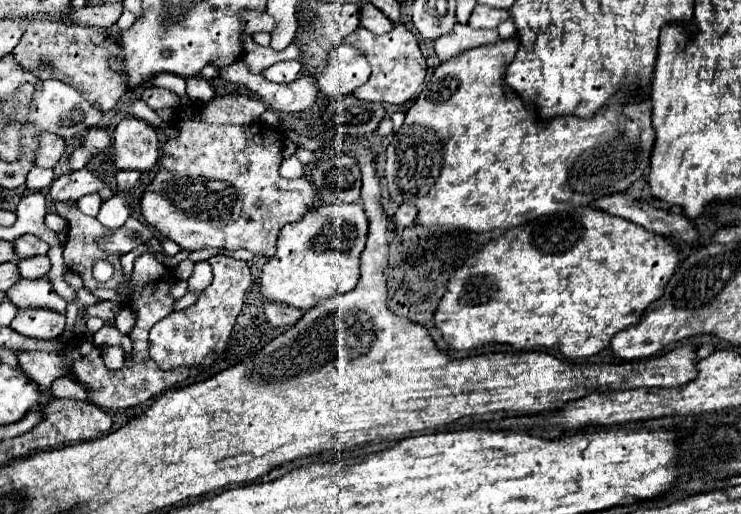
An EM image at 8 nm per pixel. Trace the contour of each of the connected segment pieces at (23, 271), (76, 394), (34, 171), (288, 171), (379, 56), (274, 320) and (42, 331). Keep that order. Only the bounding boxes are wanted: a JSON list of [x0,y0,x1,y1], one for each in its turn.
[[16,257,50,279],[50,377,88,401],[26,167,54,191],[280,155,310,179],[348,23,426,105],[264,303,302,327],[10,309,66,339]]

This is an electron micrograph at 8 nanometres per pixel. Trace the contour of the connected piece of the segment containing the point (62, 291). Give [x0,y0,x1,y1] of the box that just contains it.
[50,277,74,301]

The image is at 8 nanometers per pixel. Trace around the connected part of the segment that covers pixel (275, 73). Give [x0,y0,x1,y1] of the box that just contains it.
[262,61,302,83]

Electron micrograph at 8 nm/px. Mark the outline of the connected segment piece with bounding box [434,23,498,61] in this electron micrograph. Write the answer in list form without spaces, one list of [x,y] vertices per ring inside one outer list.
[[[456,23],[452,33],[442,35],[440,39],[434,41],[434,49],[436,49],[436,55],[440,57],[440,61],[448,61],[448,59],[458,57],[460,53],[464,53],[468,49],[490,45],[496,41],[498,41],[496,31],[476,31],[468,25]]]

